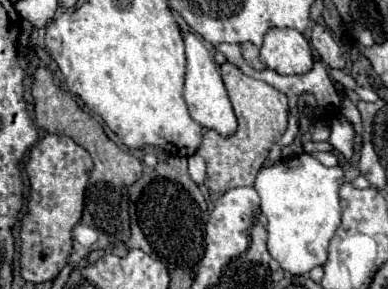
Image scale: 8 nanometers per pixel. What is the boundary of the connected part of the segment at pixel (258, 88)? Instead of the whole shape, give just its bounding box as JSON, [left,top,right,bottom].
[201,63,289,193]

